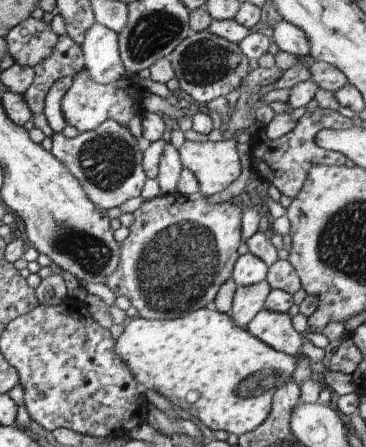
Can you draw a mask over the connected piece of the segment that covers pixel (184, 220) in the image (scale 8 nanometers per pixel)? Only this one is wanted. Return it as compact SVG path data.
M201 190L190 195L179 192L161 195L141 204L133 214L135 222L121 245L119 268L107 279L106 285L116 296L127 296L138 310L138 316L149 320L174 319L191 311L211 306L220 288L231 278L239 258L239 244L242 242L244 205L229 201L212 204Z

